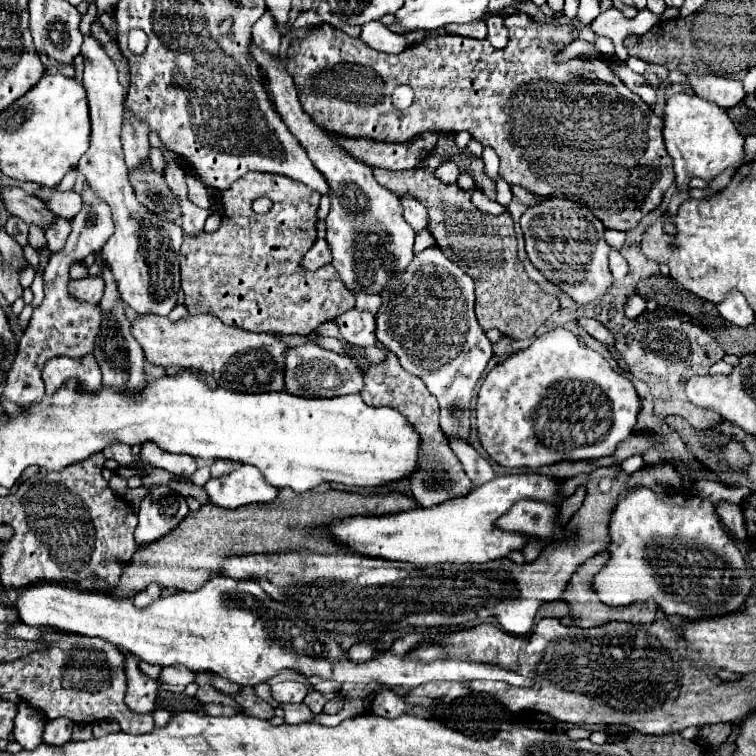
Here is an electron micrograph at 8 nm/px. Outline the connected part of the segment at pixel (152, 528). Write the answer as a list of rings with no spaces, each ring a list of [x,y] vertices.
[[[158,487],[150,491],[138,511],[138,527],[134,531],[134,539],[138,547],[150,545],[164,535],[168,535],[176,525],[188,515],[188,505],[182,495],[172,491],[170,487]]]

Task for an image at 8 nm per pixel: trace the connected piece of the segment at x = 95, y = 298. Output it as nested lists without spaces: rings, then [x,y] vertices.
[[[84,277],[84,279],[70,279],[68,291],[74,299],[86,303],[98,303],[104,295],[104,279],[102,277]]]

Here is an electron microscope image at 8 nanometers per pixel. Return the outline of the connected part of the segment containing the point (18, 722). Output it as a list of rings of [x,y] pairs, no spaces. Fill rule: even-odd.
[[[18,703],[12,733],[14,733],[14,739],[24,749],[36,749],[42,743],[44,725],[46,725],[46,717],[44,713],[40,713],[40,709],[28,703]]]

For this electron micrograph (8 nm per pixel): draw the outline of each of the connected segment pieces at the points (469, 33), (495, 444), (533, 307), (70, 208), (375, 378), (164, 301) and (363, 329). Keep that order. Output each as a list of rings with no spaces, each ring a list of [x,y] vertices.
[[[470,21],[468,25],[448,25],[446,31],[450,35],[462,35],[462,37],[472,37],[472,39],[486,39],[486,23],[484,21]]]
[[[556,327],[538,335],[530,347],[516,351],[486,375],[476,401],[476,429],[480,445],[496,463],[538,469],[560,461],[606,457],[620,441],[634,433],[638,409],[640,399],[634,385],[612,371],[602,355],[582,347],[572,331]]]
[[[374,169],[374,177],[376,177],[376,181],[380,185],[390,189],[398,197],[410,195],[410,197],[414,197],[414,199],[418,199],[420,203],[426,205],[428,215],[430,215],[428,231],[438,241],[438,247],[442,249],[442,253],[450,261],[460,265],[460,269],[464,269],[474,279],[474,285],[476,285],[475,314],[478,321],[480,321],[480,327],[484,331],[498,329],[502,335],[508,335],[512,339],[530,339],[530,337],[534,337],[534,333],[542,327],[542,323],[552,315],[552,303],[548,301],[548,293],[544,289],[540,289],[528,277],[528,273],[524,271],[522,261],[518,259],[516,233],[514,233],[514,223],[512,223],[510,213],[504,213],[500,217],[482,213],[480,209],[476,209],[472,205],[472,191],[464,191],[456,183],[452,183],[452,185],[442,183],[428,169],[412,169],[412,171],[400,171],[400,173],[388,173],[386,169]]]
[[[40,189],[34,191],[34,197],[42,199],[46,203],[46,207],[58,215],[58,217],[64,217],[64,219],[72,219],[80,209],[82,209],[82,197],[80,193],[76,191],[52,191],[50,195],[40,195]]]
[[[388,353],[388,361],[384,361],[384,365],[376,365],[372,369],[366,369],[364,383],[366,385],[364,385],[360,395],[362,395],[366,405],[392,407],[392,409],[400,411],[414,425],[414,429],[420,433],[420,437],[424,441],[424,445],[420,447],[420,471],[416,471],[410,479],[410,487],[412,487],[416,503],[420,507],[432,507],[432,505],[442,503],[446,499],[470,493],[472,481],[464,473],[462,463],[458,461],[458,457],[450,449],[448,439],[440,429],[436,397],[432,397],[432,393],[428,393],[422,379],[404,371],[400,367],[400,363],[396,361],[396,357],[392,357],[392,353]]]
[[[86,37],[82,43],[82,57],[82,83],[90,109],[90,147],[78,163],[78,171],[82,171],[88,185],[92,185],[92,191],[108,201],[116,227],[114,235],[102,249],[102,257],[110,265],[126,305],[130,305],[138,315],[168,315],[174,309],[174,293],[180,289],[182,229],[176,223],[168,223],[158,215],[152,215],[144,205],[138,203],[128,181],[128,167],[124,165],[120,145],[124,87],[118,81],[112,59],[104,53],[102,45],[94,37]]]
[[[356,307],[350,311],[340,313],[336,319],[336,325],[340,329],[340,335],[350,345],[374,345],[374,315],[370,311],[358,311]]]

